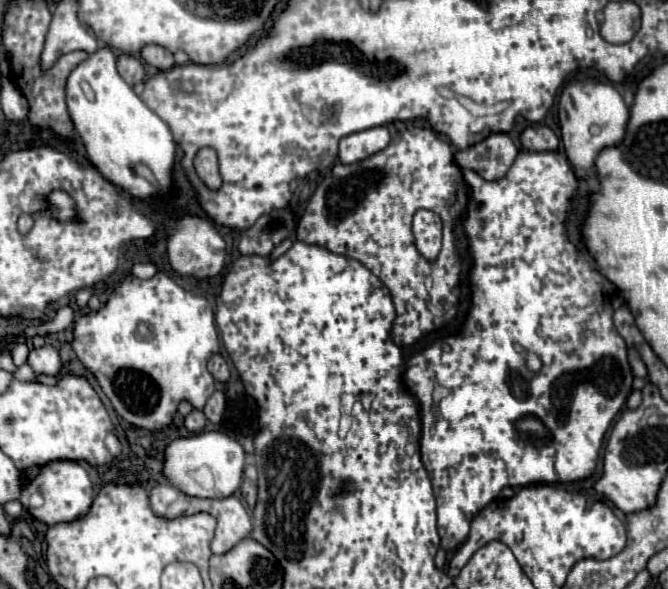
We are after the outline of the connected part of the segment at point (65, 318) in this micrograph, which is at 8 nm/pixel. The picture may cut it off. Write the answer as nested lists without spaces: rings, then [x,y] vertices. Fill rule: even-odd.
[[[69,306],[61,308],[56,316],[35,327],[30,325],[25,327],[25,334],[27,338],[32,338],[36,334],[45,336],[47,334],[57,333],[65,330],[74,322],[74,312]]]

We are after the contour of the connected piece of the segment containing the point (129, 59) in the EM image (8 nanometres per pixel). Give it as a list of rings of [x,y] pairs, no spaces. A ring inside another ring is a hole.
[[[119,54],[117,56],[117,72],[121,74],[121,78],[129,84],[135,86],[137,82],[145,80],[145,68],[143,62],[131,54]]]

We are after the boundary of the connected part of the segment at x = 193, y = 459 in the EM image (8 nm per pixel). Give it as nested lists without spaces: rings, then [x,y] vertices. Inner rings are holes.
[[[201,432],[193,434],[189,438],[177,438],[167,446],[165,452],[165,468],[163,474],[169,478],[173,486],[177,486],[181,492],[189,496],[199,496],[199,498],[227,498],[231,496],[243,480],[243,468],[245,468],[245,450],[243,446],[229,438],[223,432]],[[207,466],[213,478],[213,486],[205,486],[203,476],[199,478],[199,470]]]

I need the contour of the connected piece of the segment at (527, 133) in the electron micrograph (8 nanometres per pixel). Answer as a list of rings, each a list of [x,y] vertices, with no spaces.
[[[529,126],[519,134],[521,148],[525,150],[557,150],[559,140],[549,126]]]

